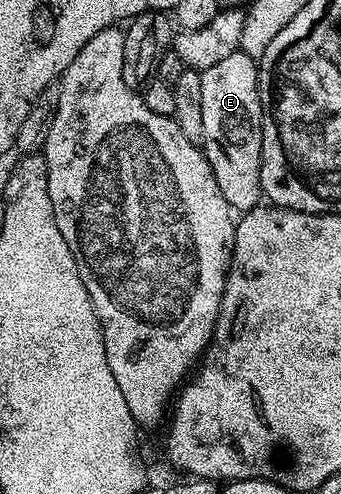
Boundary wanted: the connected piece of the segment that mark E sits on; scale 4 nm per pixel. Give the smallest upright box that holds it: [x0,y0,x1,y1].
[200,52,263,212]

